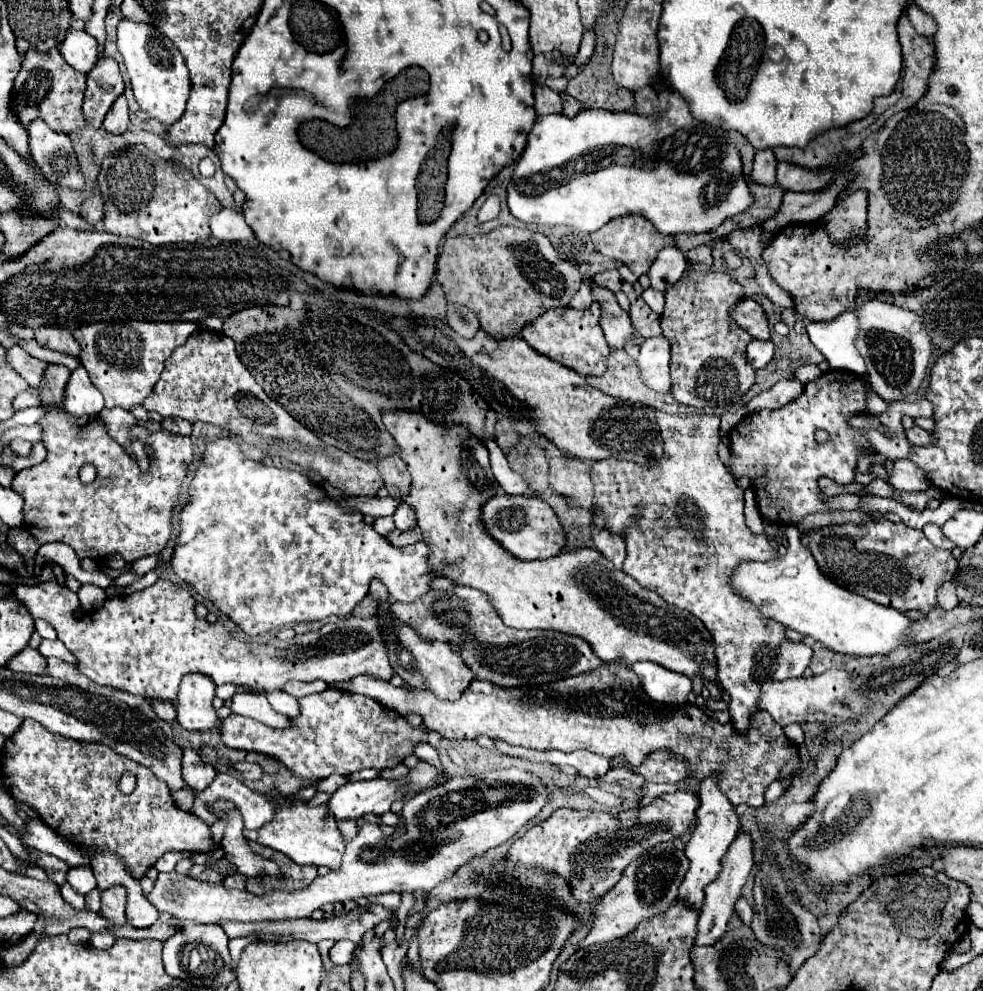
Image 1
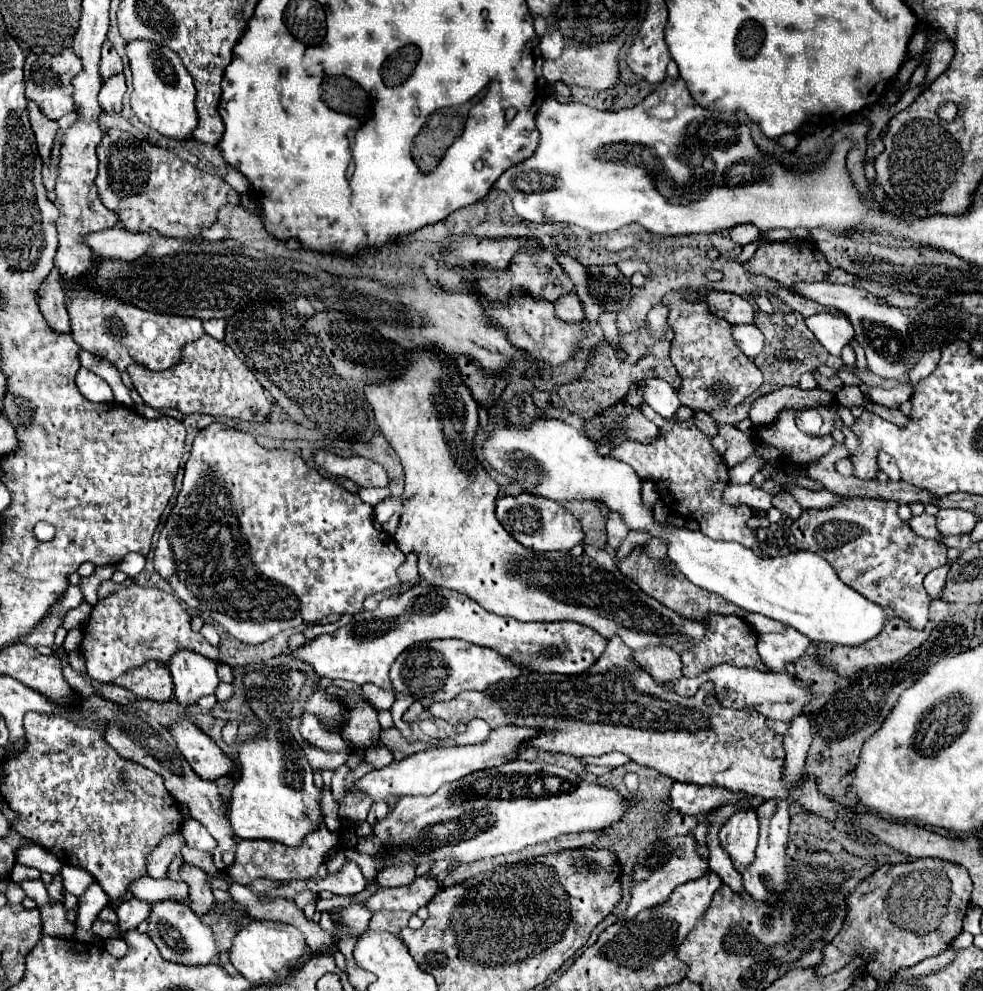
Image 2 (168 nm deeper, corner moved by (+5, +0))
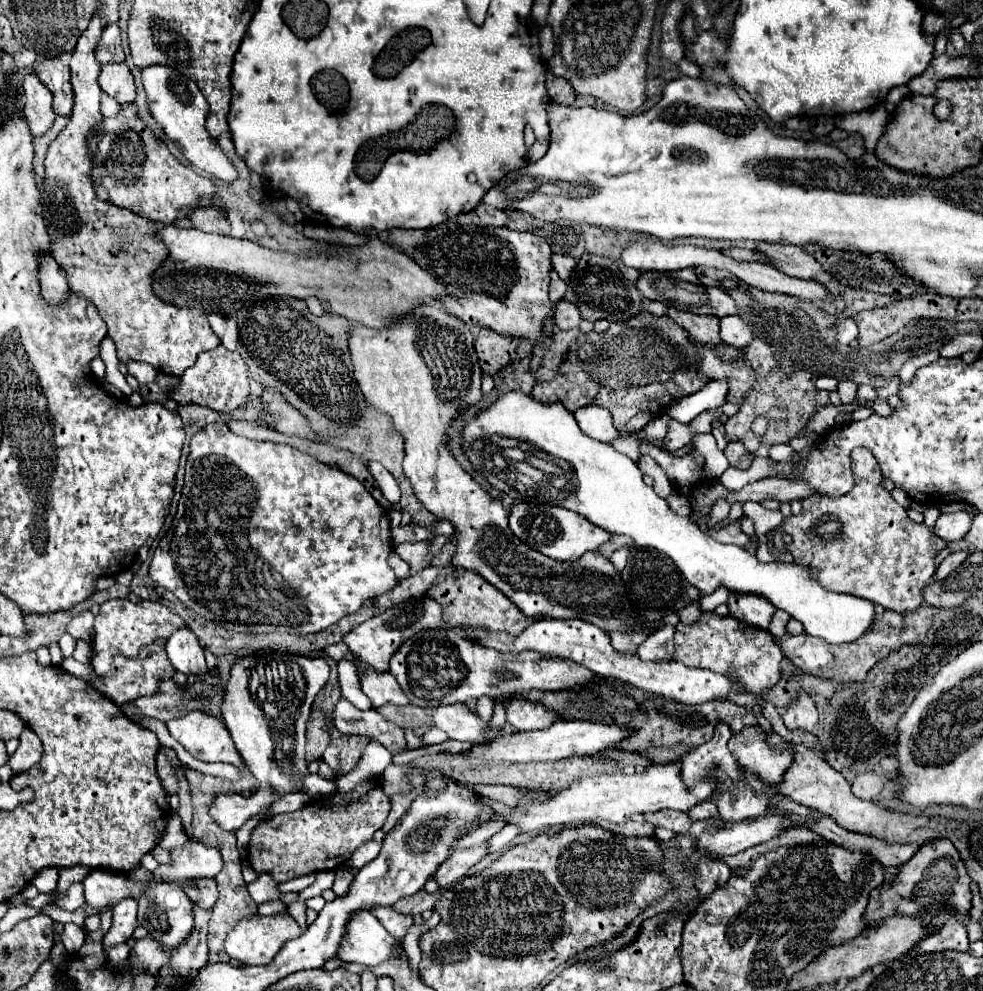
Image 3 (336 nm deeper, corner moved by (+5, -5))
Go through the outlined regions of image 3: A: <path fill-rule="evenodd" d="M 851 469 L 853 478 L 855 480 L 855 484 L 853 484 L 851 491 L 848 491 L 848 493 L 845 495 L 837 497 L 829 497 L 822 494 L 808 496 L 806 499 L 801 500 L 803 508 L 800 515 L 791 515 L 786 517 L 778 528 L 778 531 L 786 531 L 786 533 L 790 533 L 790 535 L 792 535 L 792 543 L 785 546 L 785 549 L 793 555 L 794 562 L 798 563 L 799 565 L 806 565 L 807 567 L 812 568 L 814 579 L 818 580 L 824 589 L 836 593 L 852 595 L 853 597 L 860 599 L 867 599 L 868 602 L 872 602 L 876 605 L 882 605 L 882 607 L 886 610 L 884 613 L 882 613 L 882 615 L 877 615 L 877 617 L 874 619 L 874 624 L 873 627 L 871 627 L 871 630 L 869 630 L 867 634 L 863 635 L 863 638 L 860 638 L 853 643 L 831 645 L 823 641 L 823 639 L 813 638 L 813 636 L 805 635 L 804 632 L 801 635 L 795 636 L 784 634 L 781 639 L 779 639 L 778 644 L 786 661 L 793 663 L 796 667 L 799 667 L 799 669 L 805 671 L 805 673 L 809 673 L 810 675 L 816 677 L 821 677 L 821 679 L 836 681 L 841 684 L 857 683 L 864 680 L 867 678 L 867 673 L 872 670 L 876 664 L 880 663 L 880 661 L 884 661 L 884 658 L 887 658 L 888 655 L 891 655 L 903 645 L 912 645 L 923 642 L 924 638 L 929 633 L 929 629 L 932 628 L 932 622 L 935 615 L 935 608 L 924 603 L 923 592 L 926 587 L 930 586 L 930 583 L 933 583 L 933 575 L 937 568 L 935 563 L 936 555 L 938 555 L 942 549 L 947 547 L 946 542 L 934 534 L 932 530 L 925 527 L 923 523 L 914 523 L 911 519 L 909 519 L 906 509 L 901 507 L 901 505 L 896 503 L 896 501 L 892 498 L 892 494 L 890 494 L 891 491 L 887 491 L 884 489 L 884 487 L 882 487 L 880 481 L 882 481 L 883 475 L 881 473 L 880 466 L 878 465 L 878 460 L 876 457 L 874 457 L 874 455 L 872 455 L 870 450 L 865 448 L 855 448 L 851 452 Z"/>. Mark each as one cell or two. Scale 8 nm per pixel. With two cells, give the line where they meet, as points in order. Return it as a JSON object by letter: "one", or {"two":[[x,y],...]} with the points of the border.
{"A":{"two":[[924,603],[910,613],[896,613],[893,610],[886,610]]}}

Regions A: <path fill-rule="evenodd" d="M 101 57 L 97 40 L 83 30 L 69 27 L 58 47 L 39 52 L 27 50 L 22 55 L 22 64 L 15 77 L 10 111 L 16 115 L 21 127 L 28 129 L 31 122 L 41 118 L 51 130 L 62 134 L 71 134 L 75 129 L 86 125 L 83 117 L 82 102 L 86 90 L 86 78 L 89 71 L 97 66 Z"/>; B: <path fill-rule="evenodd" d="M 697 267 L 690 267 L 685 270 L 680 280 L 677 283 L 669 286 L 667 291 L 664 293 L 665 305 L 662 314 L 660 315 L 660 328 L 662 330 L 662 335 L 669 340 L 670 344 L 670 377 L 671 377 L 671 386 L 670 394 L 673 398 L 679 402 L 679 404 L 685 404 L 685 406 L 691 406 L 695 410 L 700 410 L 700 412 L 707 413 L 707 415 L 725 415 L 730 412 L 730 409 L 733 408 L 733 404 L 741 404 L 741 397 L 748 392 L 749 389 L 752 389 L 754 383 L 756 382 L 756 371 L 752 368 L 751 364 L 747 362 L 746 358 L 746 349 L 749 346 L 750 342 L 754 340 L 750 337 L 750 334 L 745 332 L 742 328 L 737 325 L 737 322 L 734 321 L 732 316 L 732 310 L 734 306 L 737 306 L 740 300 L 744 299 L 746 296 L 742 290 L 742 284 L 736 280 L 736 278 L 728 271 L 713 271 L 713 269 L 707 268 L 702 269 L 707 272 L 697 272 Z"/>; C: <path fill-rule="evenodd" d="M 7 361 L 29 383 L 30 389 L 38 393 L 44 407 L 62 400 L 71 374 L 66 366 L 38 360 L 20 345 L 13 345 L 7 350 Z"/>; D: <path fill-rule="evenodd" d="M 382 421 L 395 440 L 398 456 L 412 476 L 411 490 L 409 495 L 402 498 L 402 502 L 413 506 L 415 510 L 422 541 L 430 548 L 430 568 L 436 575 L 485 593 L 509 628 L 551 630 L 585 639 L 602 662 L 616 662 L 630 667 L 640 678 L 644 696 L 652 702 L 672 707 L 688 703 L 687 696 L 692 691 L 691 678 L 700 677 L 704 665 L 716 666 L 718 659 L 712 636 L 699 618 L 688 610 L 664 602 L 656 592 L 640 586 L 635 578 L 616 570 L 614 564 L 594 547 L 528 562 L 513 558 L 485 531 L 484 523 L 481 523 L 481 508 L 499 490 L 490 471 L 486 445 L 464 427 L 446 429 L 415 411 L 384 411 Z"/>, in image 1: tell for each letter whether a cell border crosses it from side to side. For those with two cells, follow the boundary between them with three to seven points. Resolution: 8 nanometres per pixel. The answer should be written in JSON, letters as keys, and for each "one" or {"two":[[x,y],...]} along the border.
{"A":{"two":[[58,47],[57,50],[60,55],[72,67],[86,75]]},"B":"one","C":{"two":[[48,364],[44,369],[40,385],[36,391]]},"D":{"two":[[630,667],[635,661],[655,661],[666,669],[686,675],[690,679]]}}

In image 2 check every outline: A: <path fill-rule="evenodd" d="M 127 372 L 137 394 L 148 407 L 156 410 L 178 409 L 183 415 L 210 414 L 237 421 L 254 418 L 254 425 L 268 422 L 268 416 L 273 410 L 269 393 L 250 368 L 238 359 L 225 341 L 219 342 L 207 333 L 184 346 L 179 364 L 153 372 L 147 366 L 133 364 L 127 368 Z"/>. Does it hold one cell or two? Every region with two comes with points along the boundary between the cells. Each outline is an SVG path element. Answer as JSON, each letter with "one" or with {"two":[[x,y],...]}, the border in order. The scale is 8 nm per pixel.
{"A":"one"}

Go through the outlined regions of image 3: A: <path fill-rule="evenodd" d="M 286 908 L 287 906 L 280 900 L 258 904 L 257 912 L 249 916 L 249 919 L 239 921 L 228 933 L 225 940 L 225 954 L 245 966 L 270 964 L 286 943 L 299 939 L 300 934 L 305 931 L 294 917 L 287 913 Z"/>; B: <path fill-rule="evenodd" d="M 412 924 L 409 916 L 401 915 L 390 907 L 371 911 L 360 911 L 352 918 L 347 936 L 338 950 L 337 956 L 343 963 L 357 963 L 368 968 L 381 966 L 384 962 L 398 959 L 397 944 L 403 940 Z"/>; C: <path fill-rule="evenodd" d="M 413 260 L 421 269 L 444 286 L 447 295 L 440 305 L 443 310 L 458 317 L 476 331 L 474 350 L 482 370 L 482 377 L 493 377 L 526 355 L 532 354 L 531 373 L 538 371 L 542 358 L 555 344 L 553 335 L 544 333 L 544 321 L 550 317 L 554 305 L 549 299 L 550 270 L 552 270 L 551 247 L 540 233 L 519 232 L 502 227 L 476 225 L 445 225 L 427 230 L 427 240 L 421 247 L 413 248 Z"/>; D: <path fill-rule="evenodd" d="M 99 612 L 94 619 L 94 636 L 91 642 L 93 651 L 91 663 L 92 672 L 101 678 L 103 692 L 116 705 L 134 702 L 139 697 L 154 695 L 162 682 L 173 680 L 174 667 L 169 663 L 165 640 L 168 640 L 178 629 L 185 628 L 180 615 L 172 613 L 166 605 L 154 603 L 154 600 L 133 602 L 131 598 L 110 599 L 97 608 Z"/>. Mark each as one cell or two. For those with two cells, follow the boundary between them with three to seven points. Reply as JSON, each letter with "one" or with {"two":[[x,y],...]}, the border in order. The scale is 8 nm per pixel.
{"A":{"two":[[256,913],[269,916],[271,914],[287,913]]},"B":{"two":[[371,911],[377,920],[398,941]]},"C":{"two":[[477,329],[491,329],[505,337],[526,341],[531,352]]},"D":{"two":[[163,641],[147,645],[132,659],[119,654],[111,662],[111,667],[103,678]]}}

